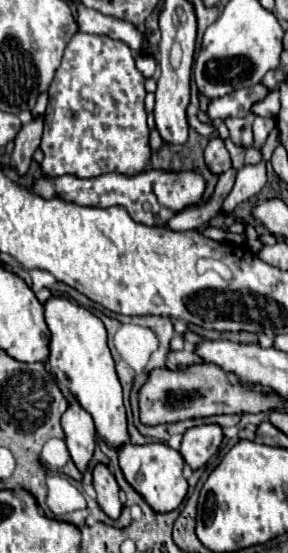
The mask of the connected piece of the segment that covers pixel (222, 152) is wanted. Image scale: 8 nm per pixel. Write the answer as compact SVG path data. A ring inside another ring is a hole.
M218 136L208 142L208 146L206 146L206 150L204 150L204 160L206 160L208 170L210 170L212 174L216 174L216 176L224 174L224 172L230 170L230 166L232 166L230 154L228 154L228 150L226 150L226 146L224 146L224 140L218 138Z

